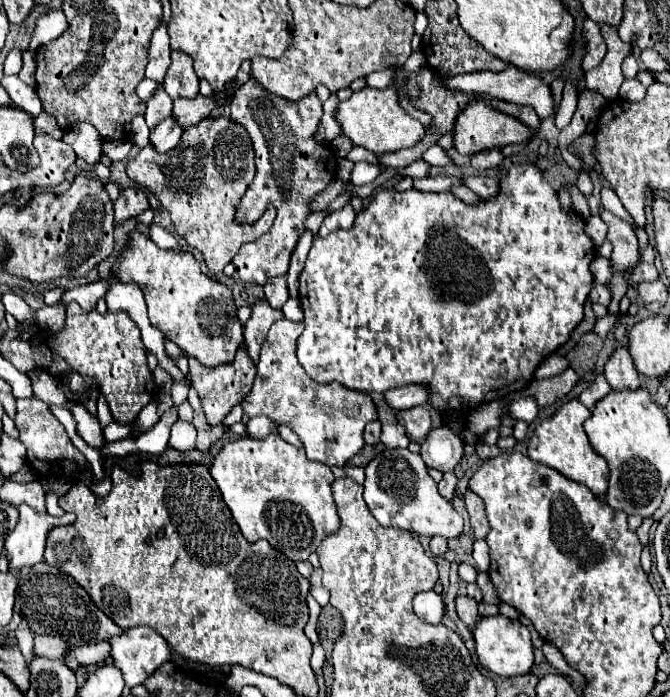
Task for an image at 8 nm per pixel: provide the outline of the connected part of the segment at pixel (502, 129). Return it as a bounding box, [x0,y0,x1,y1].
[453,101,533,155]

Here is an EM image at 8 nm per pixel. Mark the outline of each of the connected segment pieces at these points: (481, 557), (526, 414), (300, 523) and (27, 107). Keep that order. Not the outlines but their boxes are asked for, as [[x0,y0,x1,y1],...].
[[473,541,489,573],[509,397,537,424],[209,433,339,561],[1,75,43,117]]

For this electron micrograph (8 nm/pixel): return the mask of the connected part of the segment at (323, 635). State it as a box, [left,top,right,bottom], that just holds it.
[317,605,341,655]

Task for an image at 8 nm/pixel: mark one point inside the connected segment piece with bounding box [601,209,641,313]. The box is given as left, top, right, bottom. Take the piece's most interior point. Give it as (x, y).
(625, 258)

